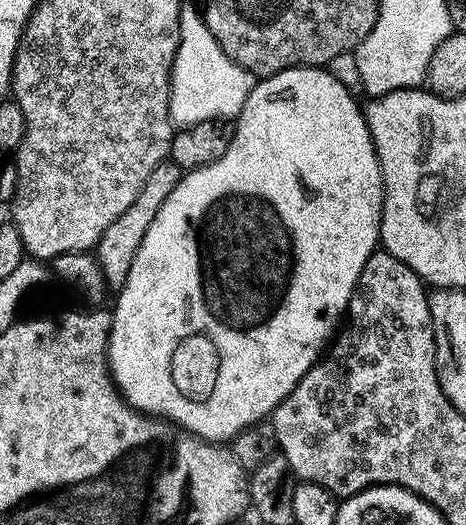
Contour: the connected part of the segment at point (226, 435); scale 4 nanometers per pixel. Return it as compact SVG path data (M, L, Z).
M321 66L312 68L288 68L274 76L266 76L258 79L253 88L249 91L249 97L245 99L245 105L235 120L233 130L233 141L231 146L227 146L227 154L219 158L219 162L211 162L211 166L197 168L193 172L185 172L181 181L171 190L171 198L163 202L159 214L155 214L155 222L147 226L147 234L143 234L143 242L135 254L135 262L131 262L131 274L127 274L127 282L116 293L117 305L112 305L113 325L109 331L109 347L107 349L107 367L109 375L121 397L130 408L142 413L148 414L153 418L164 418L168 423L194 435L202 442L229 442L240 432L252 429L258 422L264 421L295 390L295 386L307 374L307 370L317 363L319 357L326 351L339 321L346 315L349 307L349 299L355 290L355 282L371 254L378 251L381 238L381 211L383 210L383 178L381 177L381 167L377 161L377 155L373 149L373 139L369 133L369 127L365 121L365 113L362 105L353 101L351 93L345 89L345 84L337 76L332 76L329 70Z

